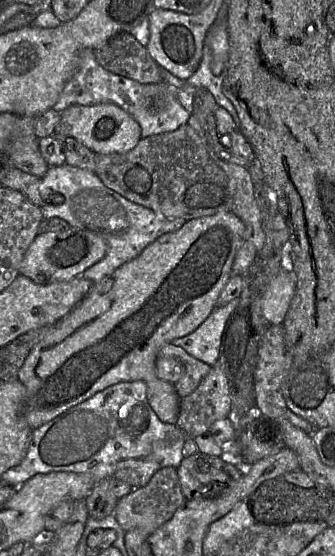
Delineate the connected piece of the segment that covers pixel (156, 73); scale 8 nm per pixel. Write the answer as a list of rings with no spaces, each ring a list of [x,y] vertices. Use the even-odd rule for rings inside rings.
[[[122,32],[112,37],[103,46],[94,50],[98,64],[105,70],[134,80],[141,84],[158,84],[163,82],[162,68],[150,57],[147,49],[130,33]]]

